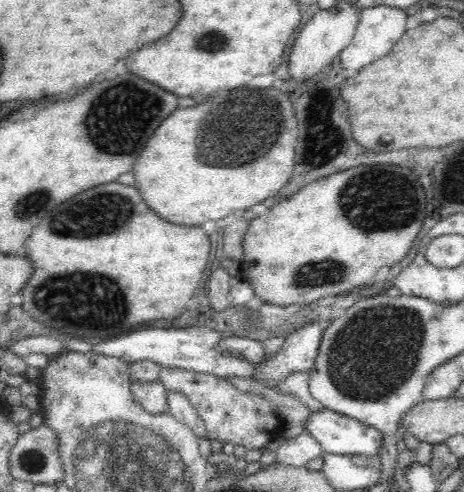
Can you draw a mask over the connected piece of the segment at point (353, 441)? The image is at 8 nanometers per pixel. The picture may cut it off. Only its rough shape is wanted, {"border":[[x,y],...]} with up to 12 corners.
{"border":[[329,409],[304,421],[327,453],[379,456],[379,430]]}

